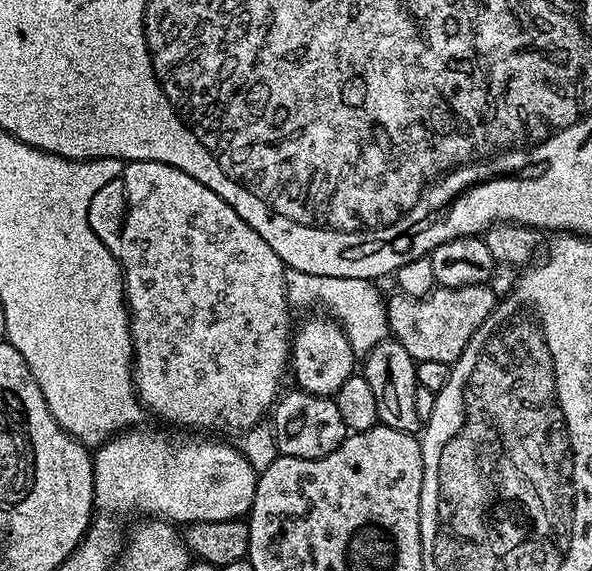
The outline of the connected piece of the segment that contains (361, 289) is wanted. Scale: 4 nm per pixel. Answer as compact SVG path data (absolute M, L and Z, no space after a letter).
M289 270L287 274L287 297L294 307L313 306L318 302L322 311L328 312L340 322L351 348L358 355L368 354L375 344L386 341L389 333L389 312L386 299L376 290L368 278L336 278L335 276L315 276L298 270Z

